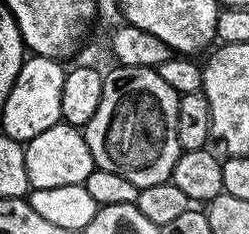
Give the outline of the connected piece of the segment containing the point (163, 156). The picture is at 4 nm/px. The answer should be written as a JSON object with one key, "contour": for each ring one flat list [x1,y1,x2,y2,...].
{"contour":[[117,65,114,68,114,71,104,72,103,97,99,97,99,109,95,109,95,117,91,117,83,129,94,168,107,169,107,173,119,173,119,177,127,177,127,181,131,181,131,185,138,189,168,183,173,178,175,161,179,161,182,153,179,145,179,97,175,89,171,89,171,85,159,77,156,67]]}

